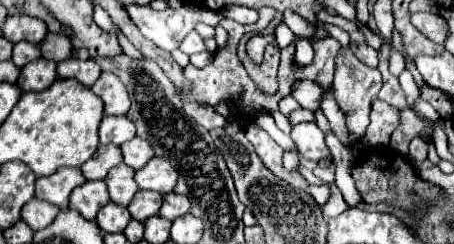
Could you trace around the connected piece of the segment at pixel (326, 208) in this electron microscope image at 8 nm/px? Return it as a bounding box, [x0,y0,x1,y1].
[323,183,347,217]

